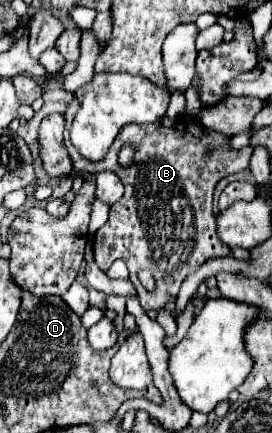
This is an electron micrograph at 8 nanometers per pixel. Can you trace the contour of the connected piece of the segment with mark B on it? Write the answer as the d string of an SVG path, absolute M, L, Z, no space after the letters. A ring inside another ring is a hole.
M71 101L68 111L64 114L66 125L63 137L66 149L71 157L71 161L73 161L73 175L88 177L89 174L97 174L99 171L111 169L121 179L121 183L125 185L123 197L115 205L111 205L109 221L93 237L95 263L97 263L97 267L101 271L107 273L107 269L111 267L113 261L123 259L127 263L127 269L129 269L129 279L133 281L133 285L135 285L135 289L139 293L141 307L145 311L149 311L149 309L159 311L159 309L163 309L167 305L167 301L175 299L175 295L177 295L177 291L179 291L185 275L197 271L197 267L201 267L201 263L205 263L207 259L231 255L231 249L225 247L225 243L221 243L221 239L217 239L217 223L215 223L215 213L213 213L213 187L217 185L217 181L221 177L227 177L231 173L245 171L249 167L249 159L251 159L253 149L247 145L247 147L243 147L239 151L233 151L227 145L229 143L229 137L227 135L207 131L201 125L199 125L199 131L195 131L195 133L167 129L161 123L151 123L151 125L125 125L121 129L121 133L117 135L115 143L111 145L107 157L101 163L87 163L87 161L81 161L79 159L81 155L79 155L77 149L70 142L69 131L77 109L79 109L77 101ZM121 145L133 145L137 149L135 163L129 169L121 169L117 165L117 153L119 153ZM207 147L213 147L213 151L207 153ZM173 229L175 229L175 277L169 277L169 241L173 241ZM141 267L151 269L153 275L155 275L157 289L153 293L145 291L143 285L137 279L137 269L141 269Z

